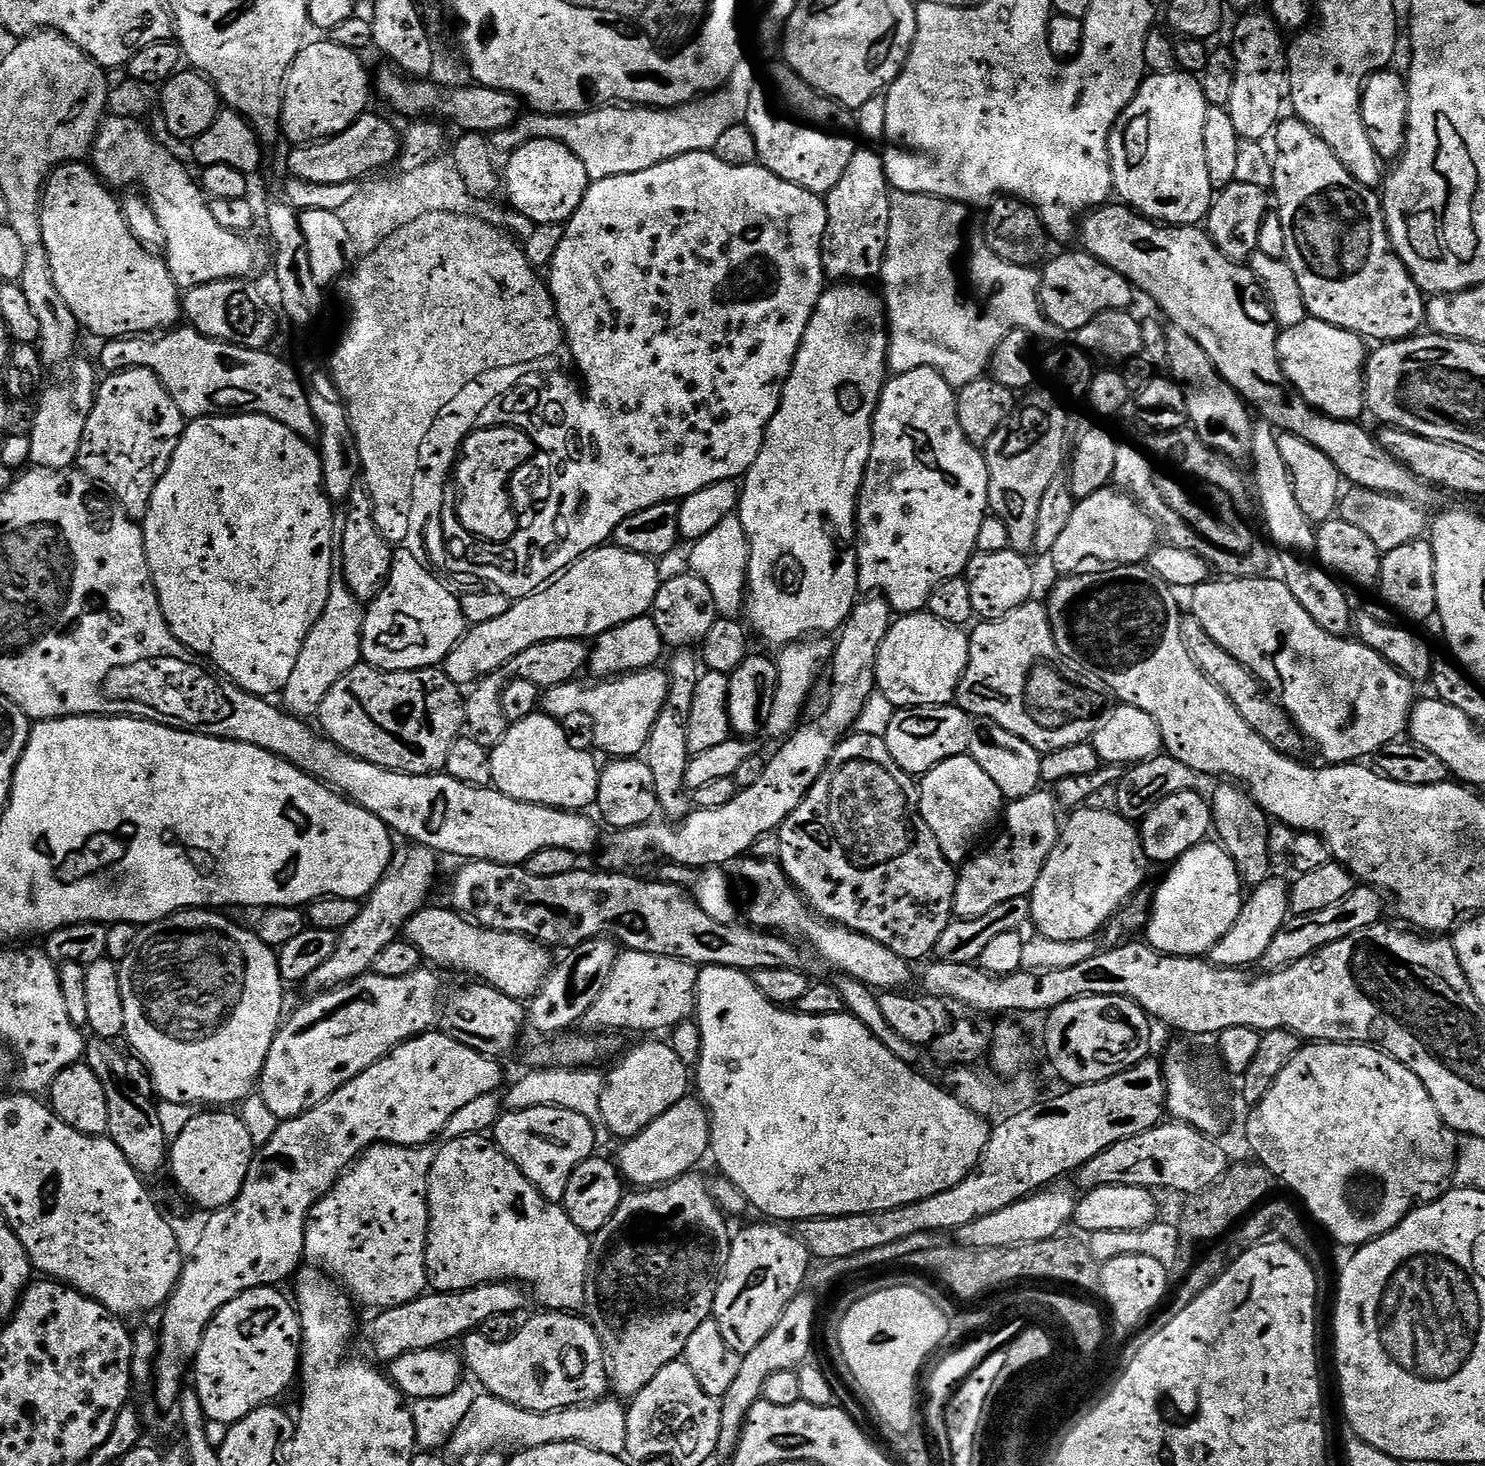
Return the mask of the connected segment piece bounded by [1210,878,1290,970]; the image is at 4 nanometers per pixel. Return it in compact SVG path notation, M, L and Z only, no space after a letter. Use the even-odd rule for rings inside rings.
M1275 878L1263 880L1260 885L1257 885L1245 899L1234 926L1230 926L1228 933L1212 948L1211 963L1217 968L1241 970L1247 969L1249 967L1247 964L1259 965L1262 954L1266 954L1270 942L1274 942L1274 934L1278 934L1278 930L1282 930L1282 926L1290 918L1289 891L1287 883L1283 884Z

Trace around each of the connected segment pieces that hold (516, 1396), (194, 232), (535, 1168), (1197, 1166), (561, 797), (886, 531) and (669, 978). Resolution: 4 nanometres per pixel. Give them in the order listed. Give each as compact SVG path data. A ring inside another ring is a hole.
M544 1310L539 1314L541 1316L532 1316L525 1324L521 1323L515 1334L501 1344L490 1342L478 1330L463 1337L462 1364L467 1371L468 1368L472 1371L471 1379L487 1395L531 1412L553 1412L559 1408L574 1408L605 1399L610 1392L608 1367L604 1361L602 1342L598 1342L598 1334L594 1334L591 1324L583 1315L570 1312Z
M109 115L96 132L90 164L112 190L140 180L143 195L154 214L158 214L158 226L162 226L164 235L163 251L176 287L187 290L219 280L243 281L248 278L244 276L254 275L259 250L247 240L247 235L231 232L214 222L197 177L172 160L171 154L146 129L140 128L140 123L139 119Z
M531 1108L517 1112L505 1111L494 1125L494 1143L500 1151L505 1152L522 1170L522 1174L553 1202L563 1201L566 1194L566 1182L570 1174L582 1162L586 1162L597 1151L594 1126L574 1114L574 1110L565 1108Z
M1161 1122L1142 1134L1134 1134L1134 1138L1114 1142L1114 1146L1090 1158L1090 1162L1078 1170L1078 1177L1085 1189L1098 1188L1101 1184L1121 1184L1149 1190L1165 1188L1168 1192L1187 1194L1204 1192L1217 1184L1230 1167L1230 1159L1220 1142L1188 1124Z
M537 710L530 718L508 725L502 742L490 752L492 784L515 800L562 808L565 812L578 812L596 799L601 769L596 768L588 752L579 752L568 741L565 725L555 716L545 716Z
M919 368L893 375L885 383L880 392L880 401L872 419L872 445L870 458L864 471L864 481L860 483L860 494L856 498L856 539L854 551L856 554L856 583L859 591L864 594L879 594L886 601L889 608L896 614L922 612L928 607L930 594L942 582L963 577L968 571L968 563L972 561L978 542L978 530L982 522L989 515L988 507L988 467L984 461L984 453L977 445L972 444L962 434L962 426L958 422L956 409L957 393L952 385L946 382L932 368Z
M621 951L598 1002L584 1015L583 1027L592 1034L660 1032L671 1030L689 1019L696 1010L697 965L658 954Z

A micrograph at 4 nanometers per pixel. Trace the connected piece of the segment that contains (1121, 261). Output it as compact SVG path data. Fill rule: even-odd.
M1112 202L1105 207L1090 212L1083 219L1082 227L1079 229L1078 236L1079 239L1084 239L1084 244L1082 244L1083 251L1087 252L1090 256L1095 256L1096 259L1103 262L1106 266L1110 266L1118 274L1122 274L1126 277L1127 280L1132 283L1133 289L1140 291L1141 288L1141 290L1144 291L1145 294L1148 295L1166 315L1173 319L1172 322L1177 327L1183 329L1188 336L1194 338L1194 340L1198 342L1204 350L1206 350L1208 357L1212 362L1214 362L1220 377L1222 377L1223 380L1225 380L1225 382L1244 399L1245 404L1251 406L1257 413L1260 411L1261 414L1264 415L1261 417L1264 417L1273 428L1280 432L1289 432L1290 434L1294 434L1306 442L1310 442L1312 446L1318 446L1318 450L1322 450L1322 452L1326 454L1332 462L1334 462L1334 466L1339 470L1341 477L1343 477L1349 485L1357 488L1369 488L1375 492L1385 492L1391 496L1400 496L1404 500L1409 500L1410 502L1419 504L1420 507L1425 510L1431 510L1431 508L1436 507L1436 509L1439 509L1441 507L1441 505L1439 506L1440 496L1442 497L1441 489L1427 484L1425 480L1417 479L1417 477L1413 475L1413 473L1409 471L1403 463L1393 459L1393 457L1389 455L1383 447L1381 447L1377 437L1373 435L1373 433L1371 436L1371 434L1363 428L1363 423L1353 422L1351 420L1333 420L1331 416L1326 416L1323 412L1319 412L1318 409L1311 408L1311 406L1306 402L1306 398L1302 398L1302 394L1294 387L1294 385L1292 385L1290 378L1286 378L1286 374L1280 365L1278 346L1276 345L1277 342L1280 341L1280 332L1278 331L1276 317L1272 315L1272 306L1268 303L1267 295L1260 281L1257 280L1255 274L1252 273L1251 267L1245 266L1243 263L1231 260L1230 258L1226 258L1226 254L1222 254L1222 250L1218 250L1218 246L1214 241L1212 241L1212 237L1208 235L1207 231L1205 231L1203 227L1161 226L1159 223L1153 222L1133 212L1131 208L1125 206L1123 203Z

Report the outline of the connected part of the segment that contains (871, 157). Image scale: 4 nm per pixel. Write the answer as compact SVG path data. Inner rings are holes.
M868 146L857 147L854 158L850 158L850 166L846 166L846 174L838 178L838 186L834 186L826 194L826 234L822 238L822 266L824 275L832 282L872 282L884 270L884 255L888 249L888 231L890 230L890 214L894 203L888 197L890 185L884 169L884 158L879 151Z

